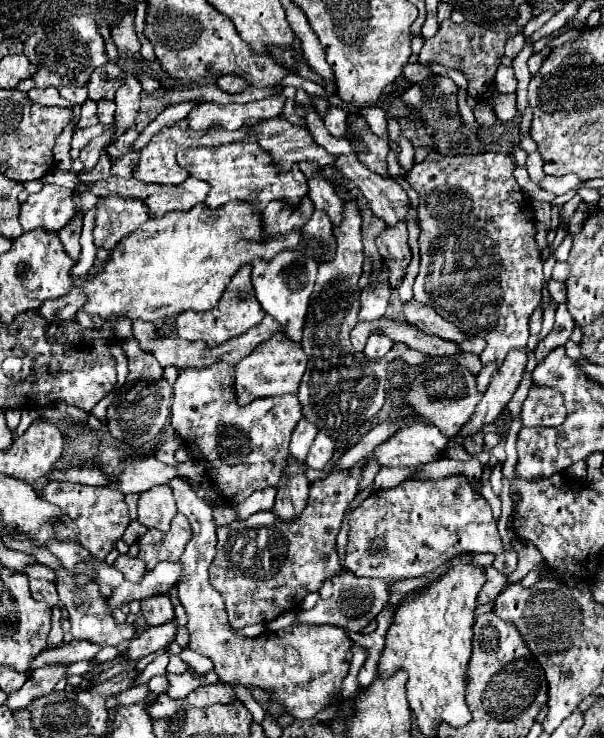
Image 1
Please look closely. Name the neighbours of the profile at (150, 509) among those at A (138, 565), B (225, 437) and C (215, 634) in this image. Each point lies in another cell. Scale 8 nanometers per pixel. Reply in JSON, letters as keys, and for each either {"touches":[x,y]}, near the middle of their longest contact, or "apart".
{"A":"apart","B":"apart","C":{"touches":[174,498]}}

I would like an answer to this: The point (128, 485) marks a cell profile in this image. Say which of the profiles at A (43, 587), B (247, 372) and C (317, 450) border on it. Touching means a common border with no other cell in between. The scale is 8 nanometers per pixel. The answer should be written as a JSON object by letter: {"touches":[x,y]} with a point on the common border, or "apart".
{"A":"apart","B":"apart","C":"apart"}

